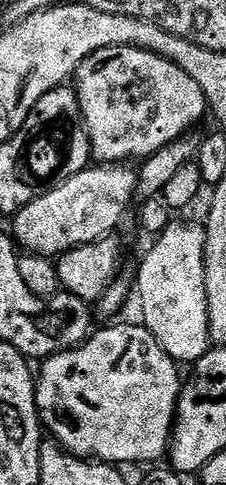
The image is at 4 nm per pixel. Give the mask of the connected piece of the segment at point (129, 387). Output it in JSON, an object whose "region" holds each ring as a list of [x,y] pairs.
{"region":[[[115,322],[113,325],[106,325],[106,328],[104,328],[103,331],[95,330],[93,334],[91,334],[90,338],[86,340],[85,343],[82,343],[78,347],[72,348],[70,351],[62,351],[59,353],[59,355],[53,355],[51,359],[45,360],[45,362],[43,362],[41,366],[39,366],[42,368],[40,369],[37,368],[36,401],[38,402],[38,413],[40,416],[40,422],[43,428],[45,428],[45,430],[49,432],[49,434],[50,431],[52,434],[54,434],[51,435],[53,442],[57,443],[58,446],[61,447],[63,451],[69,451],[71,455],[77,455],[79,459],[89,459],[91,461],[97,461],[100,463],[109,463],[111,465],[123,465],[122,463],[150,463],[146,465],[154,465],[157,464],[154,462],[156,462],[157,459],[161,457],[161,455],[163,458],[163,456],[165,456],[170,449],[170,441],[174,429],[174,420],[178,414],[178,396],[180,394],[180,379],[178,383],[178,371],[180,371],[180,367],[179,364],[175,363],[174,358],[171,355],[166,354],[165,349],[163,349],[163,347],[160,346],[160,344],[158,344],[158,342],[156,341],[156,337],[152,337],[152,333],[146,327],[143,327],[141,325],[135,325],[135,327],[133,327],[133,325],[130,323],[118,323],[118,324],[117,323],[118,322]]]}

